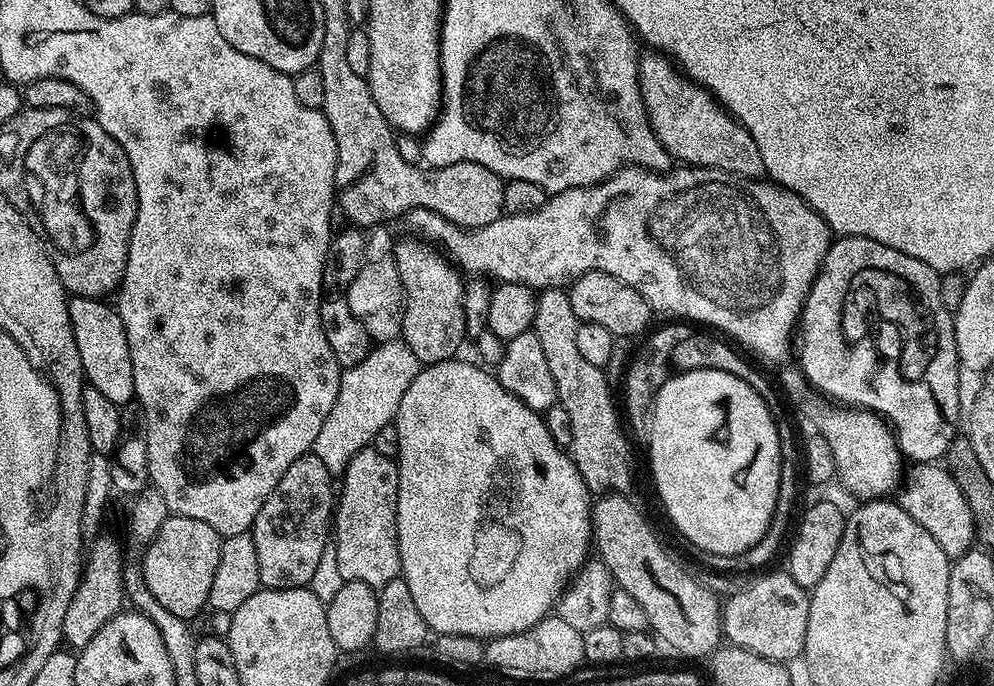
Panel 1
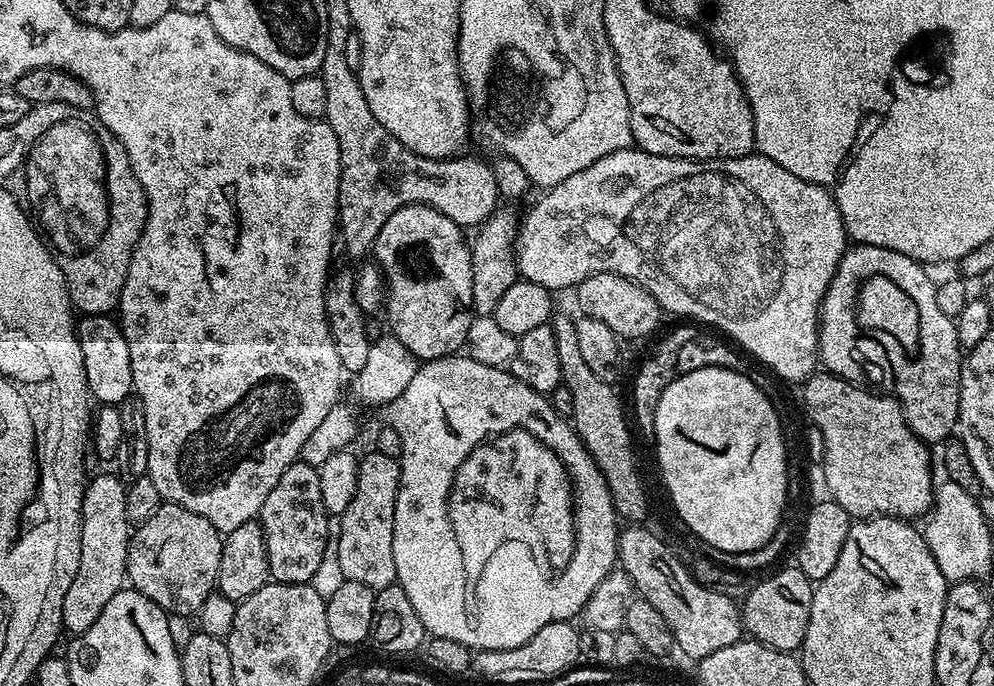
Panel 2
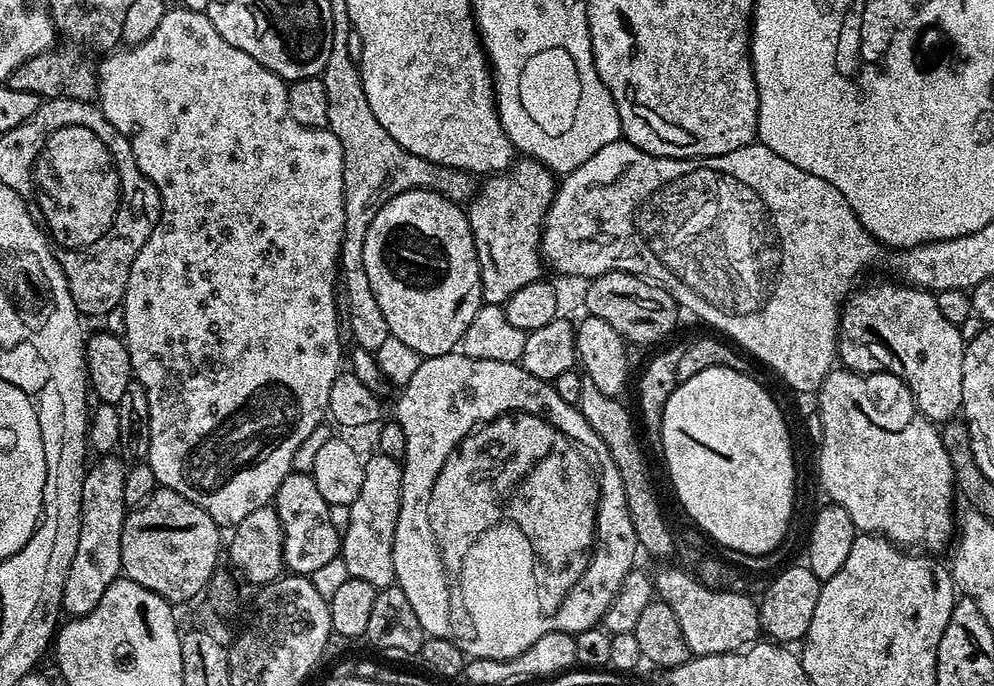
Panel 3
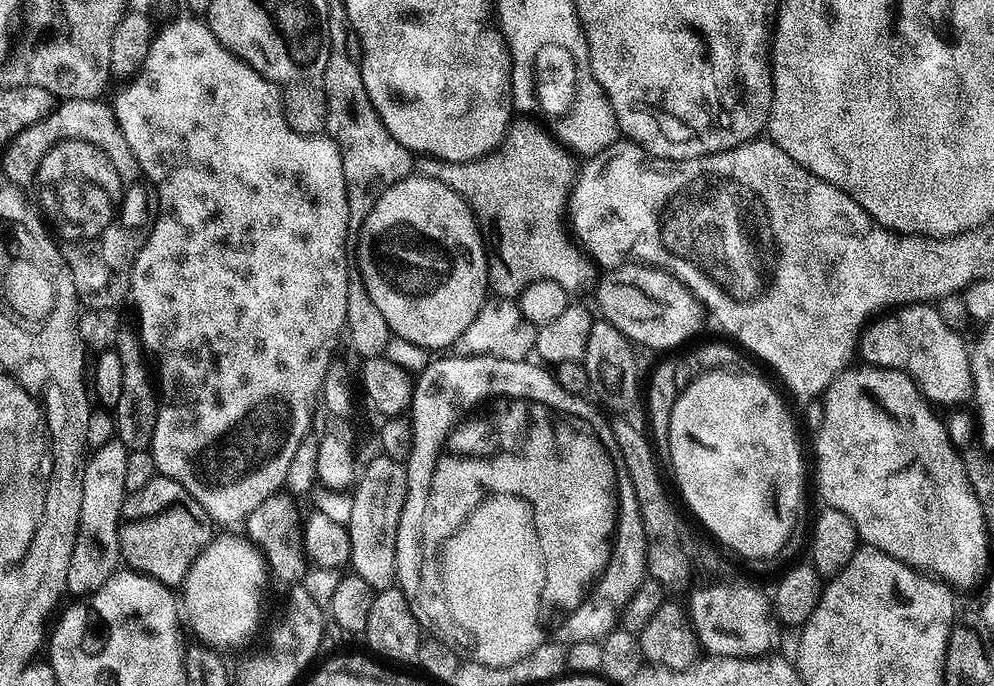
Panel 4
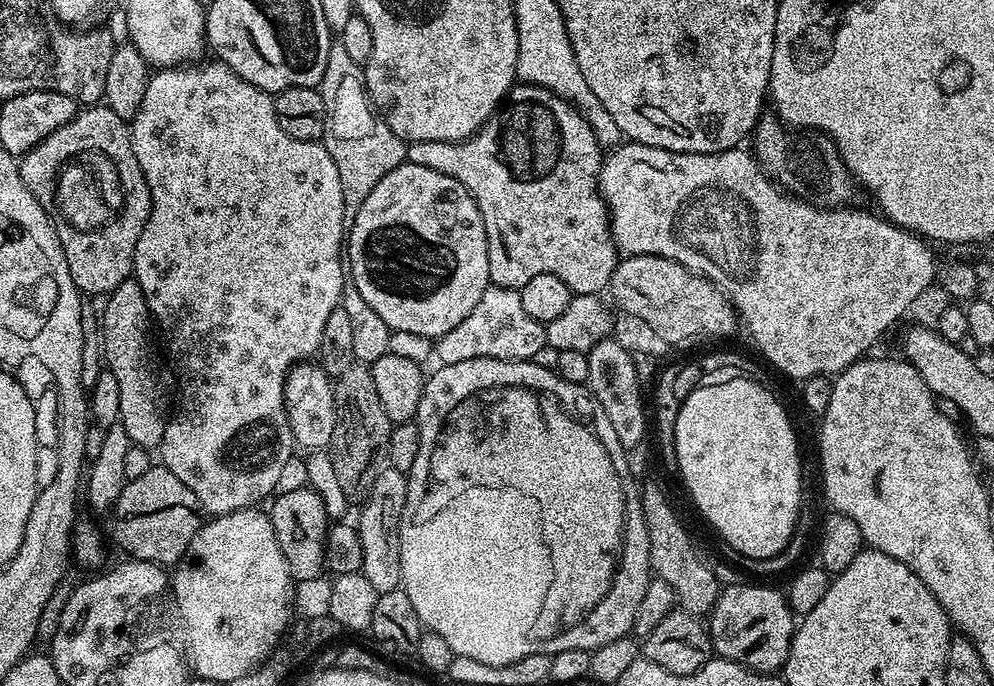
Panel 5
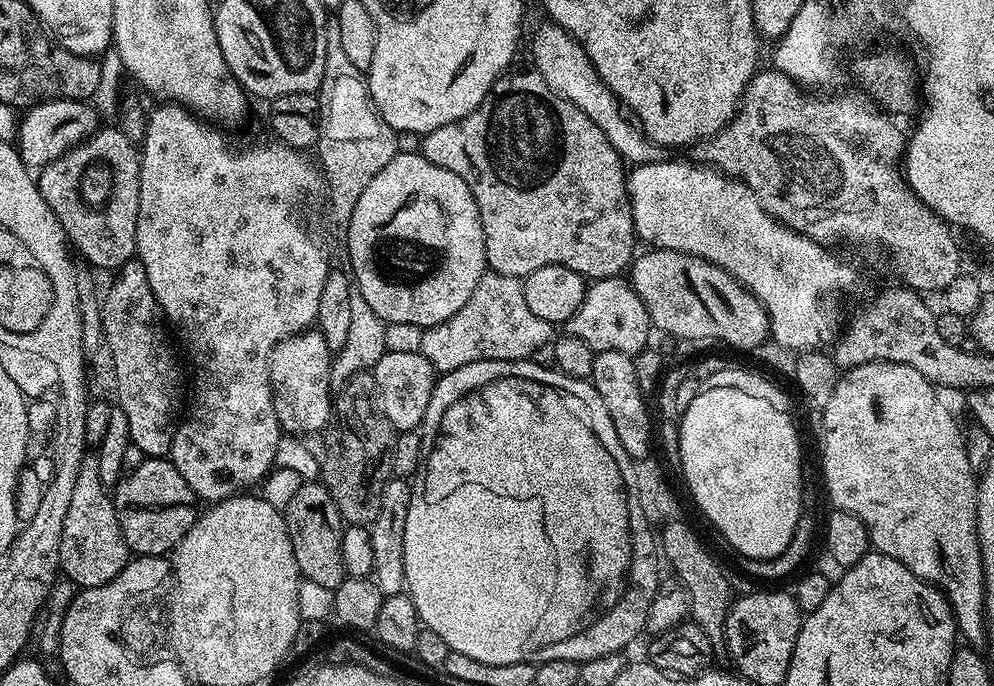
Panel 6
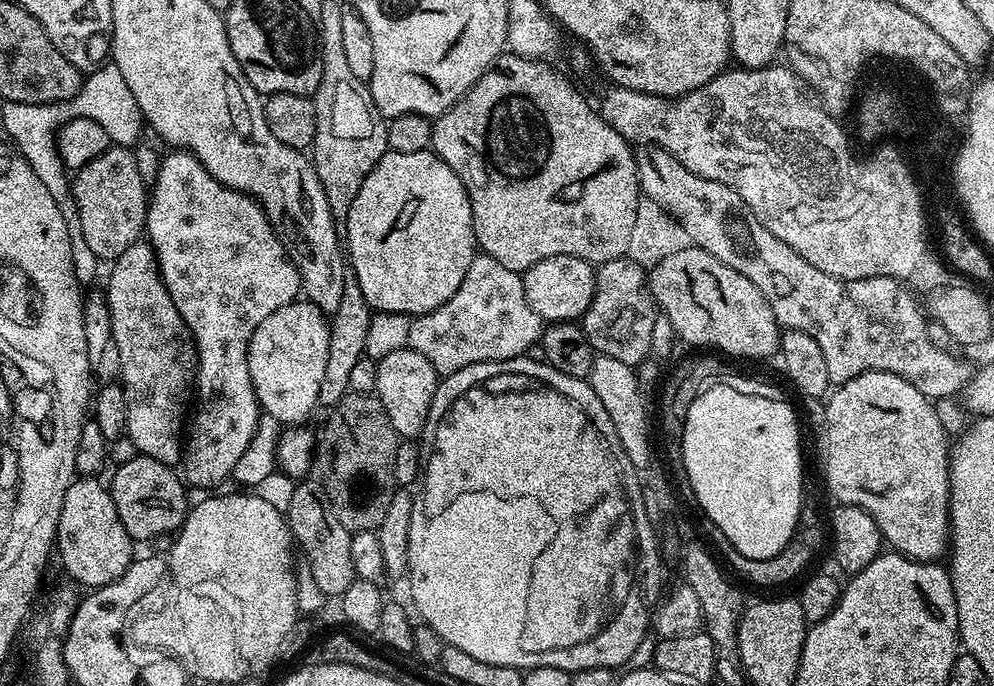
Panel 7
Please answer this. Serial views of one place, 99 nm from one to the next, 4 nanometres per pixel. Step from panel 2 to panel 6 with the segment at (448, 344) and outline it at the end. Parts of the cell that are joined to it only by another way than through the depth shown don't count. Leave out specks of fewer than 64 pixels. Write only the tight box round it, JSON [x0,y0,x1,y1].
[346,151,488,329]

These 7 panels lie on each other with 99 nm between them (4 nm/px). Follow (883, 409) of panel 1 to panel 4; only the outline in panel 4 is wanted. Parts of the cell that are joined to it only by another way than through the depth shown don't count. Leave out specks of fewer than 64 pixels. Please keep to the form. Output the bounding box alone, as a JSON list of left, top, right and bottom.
[858,304,973,406]

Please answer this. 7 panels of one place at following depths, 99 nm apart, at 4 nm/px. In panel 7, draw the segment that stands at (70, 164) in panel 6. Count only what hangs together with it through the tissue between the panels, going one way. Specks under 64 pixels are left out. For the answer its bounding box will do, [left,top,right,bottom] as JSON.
[71,146,150,262]

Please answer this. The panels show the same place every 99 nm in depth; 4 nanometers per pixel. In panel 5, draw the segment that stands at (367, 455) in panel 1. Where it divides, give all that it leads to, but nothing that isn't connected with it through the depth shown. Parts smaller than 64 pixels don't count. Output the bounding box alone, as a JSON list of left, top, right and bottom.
[358,466,408,592]

